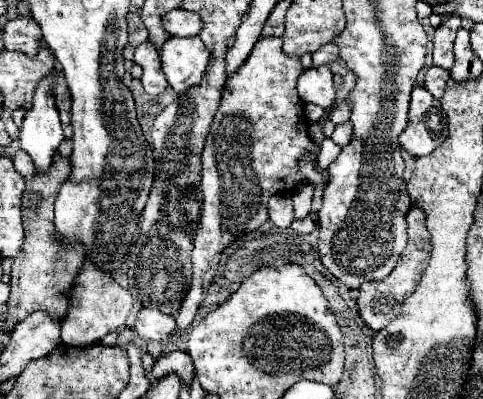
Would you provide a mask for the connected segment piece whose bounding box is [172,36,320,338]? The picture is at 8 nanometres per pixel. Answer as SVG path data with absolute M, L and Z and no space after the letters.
M262 36L240 72L226 82L222 102L210 126L202 152L202 208L200 226L192 250L192 286L176 316L178 328L172 338L178 338L188 328L206 296L210 282L216 276L222 250L238 236L260 228L268 220L268 200L274 194L292 196L302 184L308 184L300 174L300 158L304 152L318 154L318 146L308 134L308 120L302 112L302 100L296 92L296 82L304 72L300 58L288 56L282 50L282 38Z

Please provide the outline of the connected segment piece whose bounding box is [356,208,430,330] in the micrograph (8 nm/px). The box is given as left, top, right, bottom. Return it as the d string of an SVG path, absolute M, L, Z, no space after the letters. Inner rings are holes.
M410 208L408 214L408 246L404 248L402 256L398 258L396 268L378 282L364 282L358 290L360 296L356 300L358 304L358 312L362 316L362 320L372 328L372 330L382 330L390 320L394 320L404 304L404 300L416 290L416 284L428 264L428 256L430 256L430 236L424 224L424 214L420 212L420 208Z

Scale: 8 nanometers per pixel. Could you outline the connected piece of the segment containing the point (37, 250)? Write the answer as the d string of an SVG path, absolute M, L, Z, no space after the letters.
M18 150L14 156L14 166L26 178L26 190L22 196L24 244L20 248L20 254L14 258L12 272L10 272L12 292L8 300L10 308L4 318L6 330L12 330L20 320L24 320L36 310L44 310L52 318L64 318L68 310L68 292L84 262L84 246L60 244L60 240L56 240L58 236L54 230L54 200L58 196L60 186L72 172L70 160L60 152L56 152L52 158L52 166L46 172L40 172L34 168L32 158L28 154L24 150Z

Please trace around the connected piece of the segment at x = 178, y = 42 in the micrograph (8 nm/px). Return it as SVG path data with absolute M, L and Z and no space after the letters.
M174 36L162 46L162 70L176 94L184 94L188 88L202 82L208 60L210 52L204 48L204 42L198 36Z

